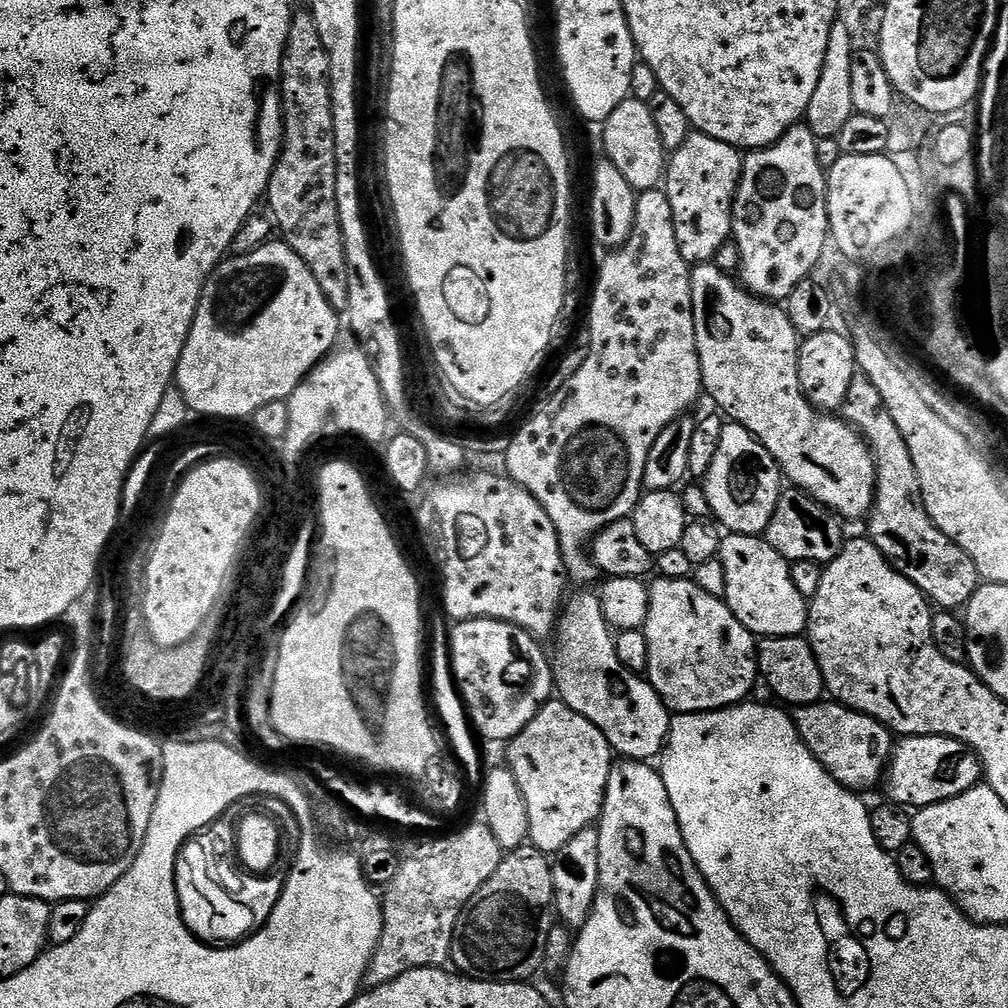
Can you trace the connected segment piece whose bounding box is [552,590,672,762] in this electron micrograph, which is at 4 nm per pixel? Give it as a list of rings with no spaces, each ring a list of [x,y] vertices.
[[[592,590],[578,591],[580,592],[567,599],[557,619],[554,633],[556,646],[552,649],[552,674],[557,697],[575,713],[598,726],[598,730],[619,757],[645,762],[657,759],[663,753],[664,744],[668,740],[672,714],[645,677],[622,666],[618,659],[615,635],[605,620],[599,595]]]

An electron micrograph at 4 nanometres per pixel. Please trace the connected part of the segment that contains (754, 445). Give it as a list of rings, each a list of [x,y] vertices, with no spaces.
[[[725,423],[721,430],[717,453],[710,462],[709,470],[702,479],[702,487],[710,502],[710,510],[715,519],[720,519],[728,527],[727,531],[742,536],[758,536],[768,531],[768,523],[780,501],[782,473],[776,459],[744,429],[741,424]]]

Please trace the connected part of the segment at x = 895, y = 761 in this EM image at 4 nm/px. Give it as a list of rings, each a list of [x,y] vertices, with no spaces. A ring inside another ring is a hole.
[[[905,736],[892,749],[892,756],[888,762],[886,775],[883,777],[883,787],[888,787],[887,799],[893,804],[905,809],[927,810],[938,802],[946,802],[950,798],[958,798],[975,784],[981,783],[982,769],[980,758],[968,745],[960,740],[951,740],[949,736]]]

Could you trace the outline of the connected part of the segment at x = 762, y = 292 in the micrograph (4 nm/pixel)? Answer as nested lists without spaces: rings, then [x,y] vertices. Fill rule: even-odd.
[[[797,126],[791,128],[778,143],[749,151],[744,156],[744,169],[732,207],[732,236],[740,251],[739,283],[761,300],[787,301],[788,295],[803,280],[811,277],[829,233],[828,178],[825,169],[818,162],[816,141],[815,134],[807,126]]]

